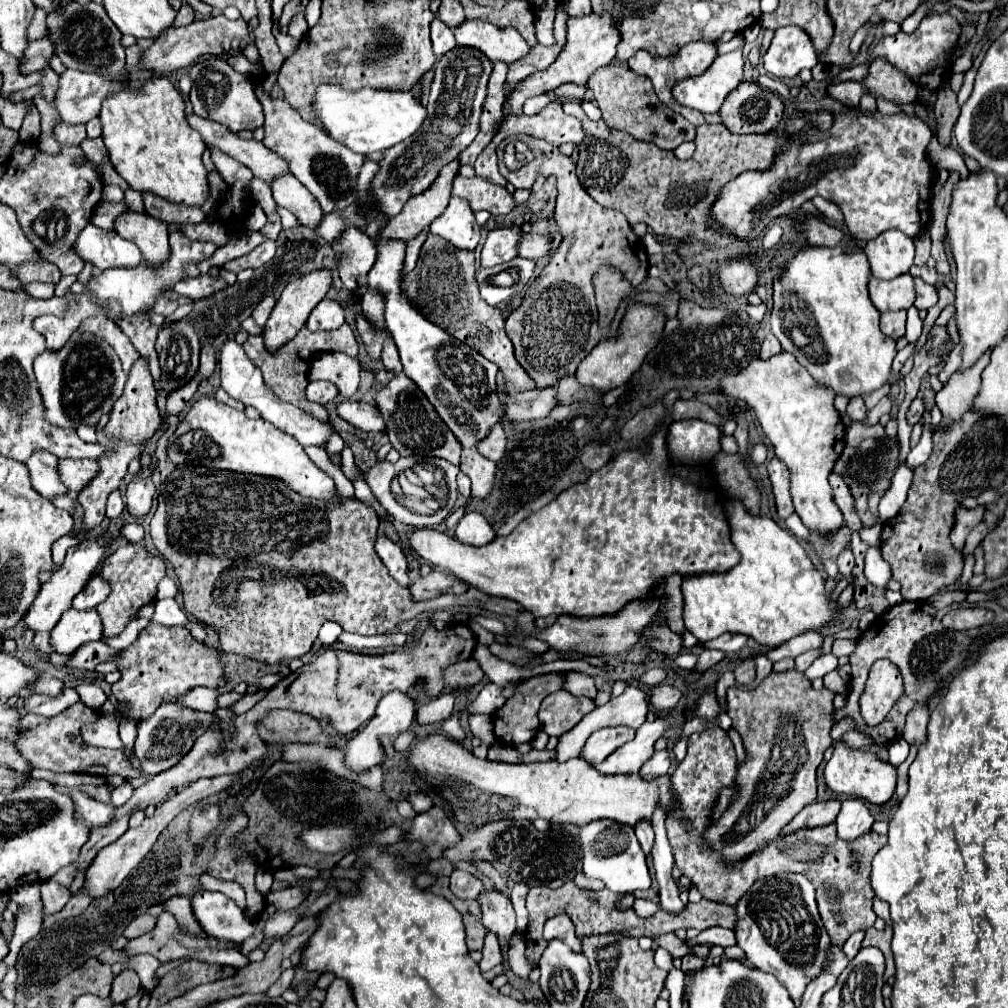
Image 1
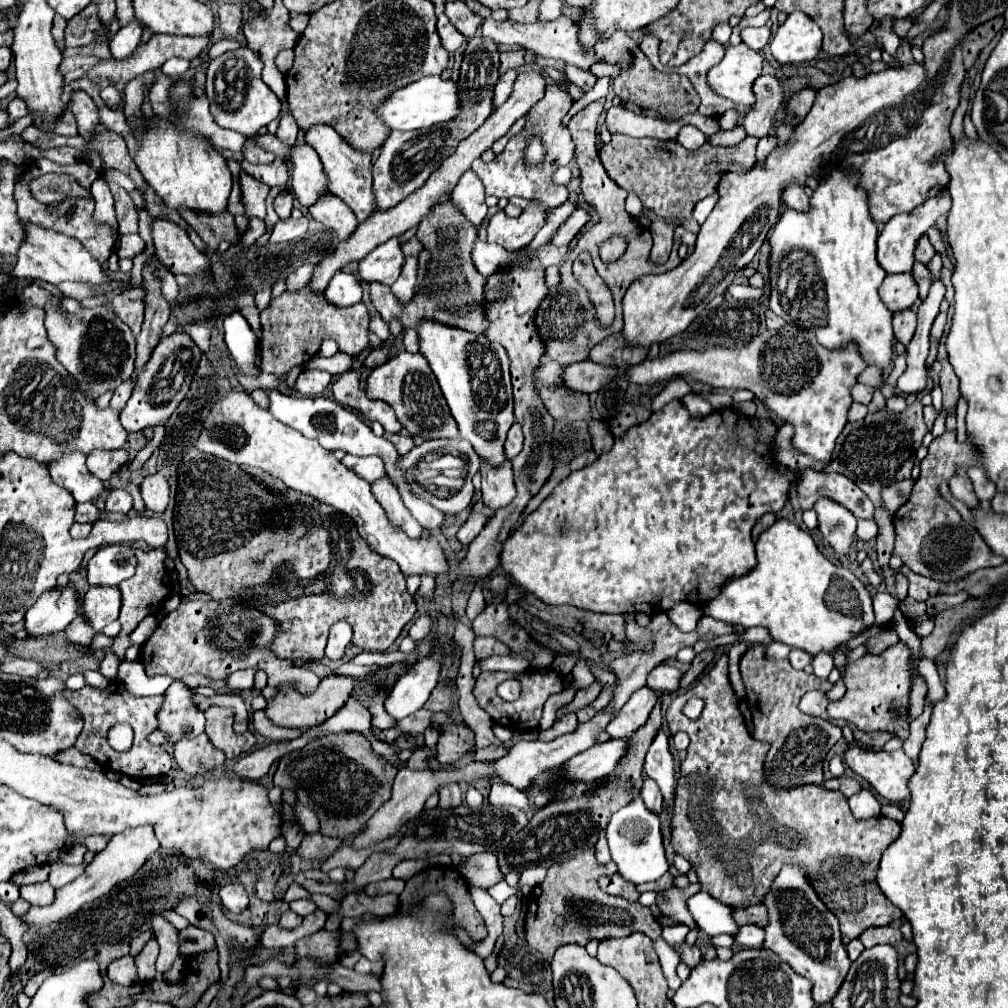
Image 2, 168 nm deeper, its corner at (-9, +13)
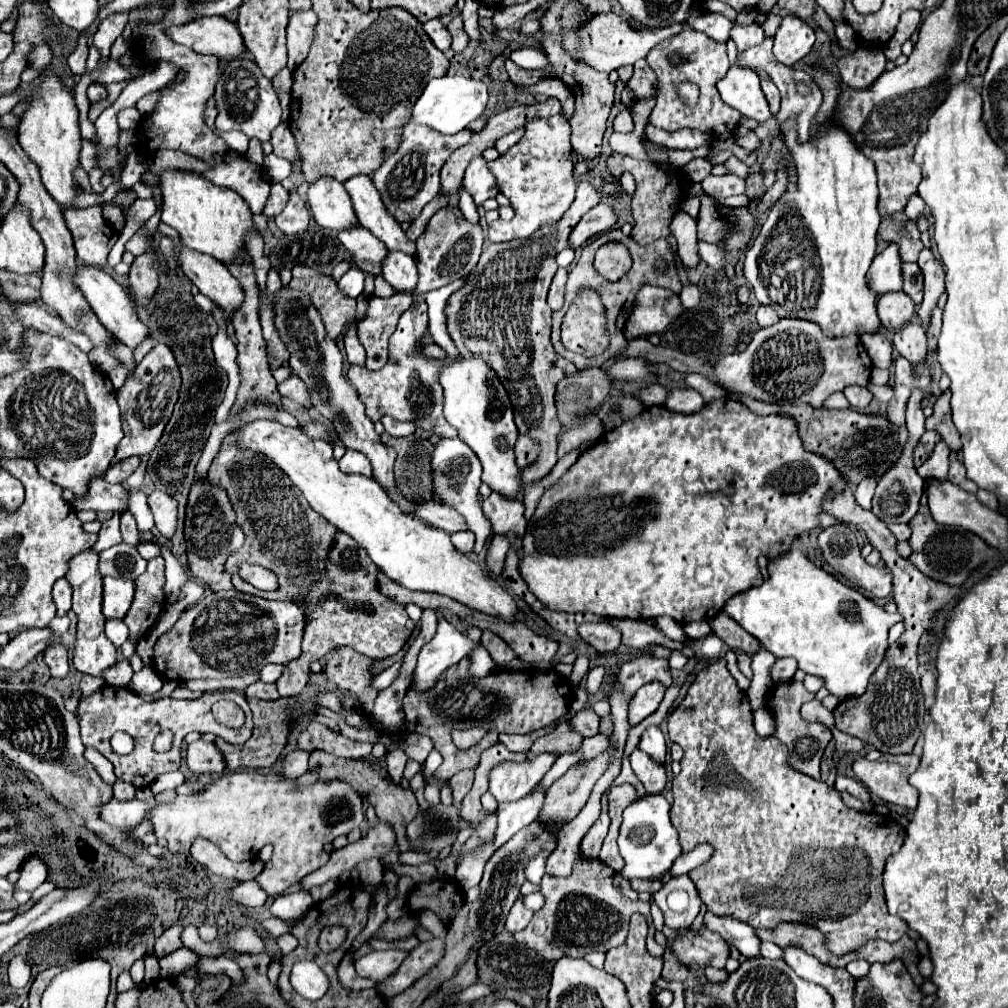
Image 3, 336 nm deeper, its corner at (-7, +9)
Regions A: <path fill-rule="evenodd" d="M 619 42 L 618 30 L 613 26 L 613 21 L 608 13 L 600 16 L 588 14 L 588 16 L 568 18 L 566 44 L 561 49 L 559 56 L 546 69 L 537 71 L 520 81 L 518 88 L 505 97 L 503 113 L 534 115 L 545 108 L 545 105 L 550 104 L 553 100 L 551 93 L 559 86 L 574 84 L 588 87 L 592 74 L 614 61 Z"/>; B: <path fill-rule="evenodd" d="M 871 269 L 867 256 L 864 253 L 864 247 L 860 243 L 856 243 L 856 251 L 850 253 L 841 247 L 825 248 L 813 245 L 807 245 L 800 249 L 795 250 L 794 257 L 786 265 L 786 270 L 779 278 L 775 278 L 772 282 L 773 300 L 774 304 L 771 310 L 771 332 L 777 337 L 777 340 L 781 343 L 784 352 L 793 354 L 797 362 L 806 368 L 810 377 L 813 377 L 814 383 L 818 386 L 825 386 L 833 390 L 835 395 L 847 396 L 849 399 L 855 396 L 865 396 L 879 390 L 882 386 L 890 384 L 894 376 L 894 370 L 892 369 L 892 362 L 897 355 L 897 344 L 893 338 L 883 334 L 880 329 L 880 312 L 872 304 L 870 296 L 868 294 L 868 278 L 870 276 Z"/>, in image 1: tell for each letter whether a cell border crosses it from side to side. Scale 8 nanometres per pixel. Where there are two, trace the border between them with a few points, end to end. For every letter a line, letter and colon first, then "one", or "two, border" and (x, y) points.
A: two, border (550, 95), (543, 94), (529, 97), (521, 106), (522, 112)
B: one

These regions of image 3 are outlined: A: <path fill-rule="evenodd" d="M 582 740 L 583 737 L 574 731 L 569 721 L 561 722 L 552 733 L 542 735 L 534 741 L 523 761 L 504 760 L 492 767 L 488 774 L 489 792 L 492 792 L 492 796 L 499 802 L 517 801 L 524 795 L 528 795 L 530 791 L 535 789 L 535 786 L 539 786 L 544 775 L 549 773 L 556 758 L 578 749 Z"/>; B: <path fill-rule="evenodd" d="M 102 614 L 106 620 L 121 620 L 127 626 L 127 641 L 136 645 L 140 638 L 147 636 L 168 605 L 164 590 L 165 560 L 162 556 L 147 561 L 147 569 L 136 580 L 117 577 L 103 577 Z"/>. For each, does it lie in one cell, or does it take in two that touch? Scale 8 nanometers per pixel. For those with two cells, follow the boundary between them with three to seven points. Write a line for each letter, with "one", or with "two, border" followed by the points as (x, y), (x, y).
A: two, border (559, 754), (553, 751), (543, 751), (530, 758), (525, 757)
B: two, border (134, 580), (134, 594), (131, 604), (121, 620)

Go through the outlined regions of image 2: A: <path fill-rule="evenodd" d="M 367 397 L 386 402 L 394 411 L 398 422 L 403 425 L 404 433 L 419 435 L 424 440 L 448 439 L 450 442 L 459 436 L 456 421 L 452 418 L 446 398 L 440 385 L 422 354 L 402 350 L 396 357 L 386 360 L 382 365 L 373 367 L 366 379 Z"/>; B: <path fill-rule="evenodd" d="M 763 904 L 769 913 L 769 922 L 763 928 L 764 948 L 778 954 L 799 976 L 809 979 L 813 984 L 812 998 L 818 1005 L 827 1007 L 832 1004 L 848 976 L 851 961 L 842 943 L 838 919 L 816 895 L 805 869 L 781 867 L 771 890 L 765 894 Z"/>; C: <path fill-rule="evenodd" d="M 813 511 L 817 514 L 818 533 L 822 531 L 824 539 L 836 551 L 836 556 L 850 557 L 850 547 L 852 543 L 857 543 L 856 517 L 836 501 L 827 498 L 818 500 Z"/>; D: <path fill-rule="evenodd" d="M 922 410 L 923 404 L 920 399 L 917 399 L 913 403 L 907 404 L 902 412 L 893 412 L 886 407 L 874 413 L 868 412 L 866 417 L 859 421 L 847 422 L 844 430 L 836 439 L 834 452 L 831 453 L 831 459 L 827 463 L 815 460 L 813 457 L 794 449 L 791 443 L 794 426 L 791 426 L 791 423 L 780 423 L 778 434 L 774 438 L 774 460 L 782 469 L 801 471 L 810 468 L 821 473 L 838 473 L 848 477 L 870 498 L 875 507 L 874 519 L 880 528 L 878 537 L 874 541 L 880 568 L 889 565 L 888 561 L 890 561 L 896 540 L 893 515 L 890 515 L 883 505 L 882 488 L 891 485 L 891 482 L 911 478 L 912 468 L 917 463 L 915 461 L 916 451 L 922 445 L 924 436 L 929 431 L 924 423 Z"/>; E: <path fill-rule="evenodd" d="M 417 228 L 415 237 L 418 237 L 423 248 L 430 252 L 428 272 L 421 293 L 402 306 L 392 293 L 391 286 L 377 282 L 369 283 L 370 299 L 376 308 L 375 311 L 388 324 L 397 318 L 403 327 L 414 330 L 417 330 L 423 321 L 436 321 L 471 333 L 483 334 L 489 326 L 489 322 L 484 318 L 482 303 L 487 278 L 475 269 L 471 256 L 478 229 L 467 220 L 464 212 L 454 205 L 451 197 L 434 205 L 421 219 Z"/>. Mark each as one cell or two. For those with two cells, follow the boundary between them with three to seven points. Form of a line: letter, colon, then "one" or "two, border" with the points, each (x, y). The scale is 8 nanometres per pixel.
A: one
B: one
C: one
D: one
E: one

